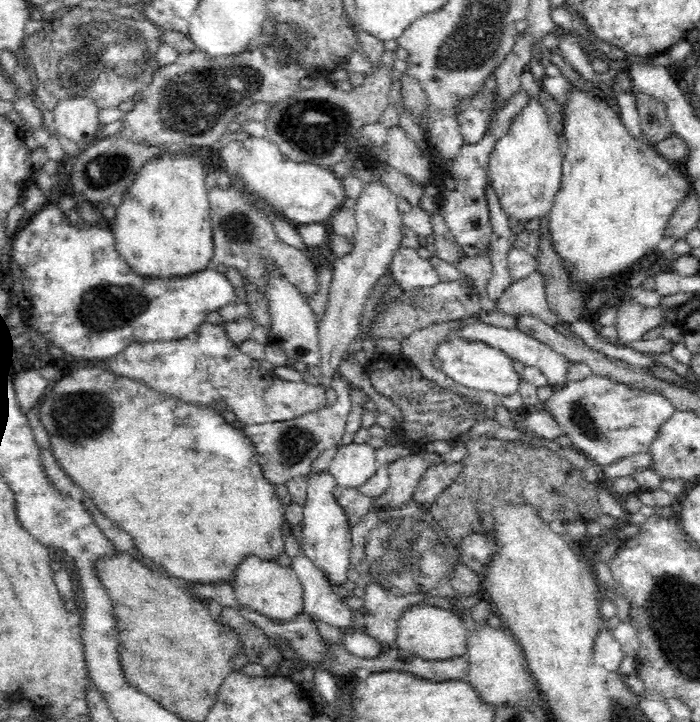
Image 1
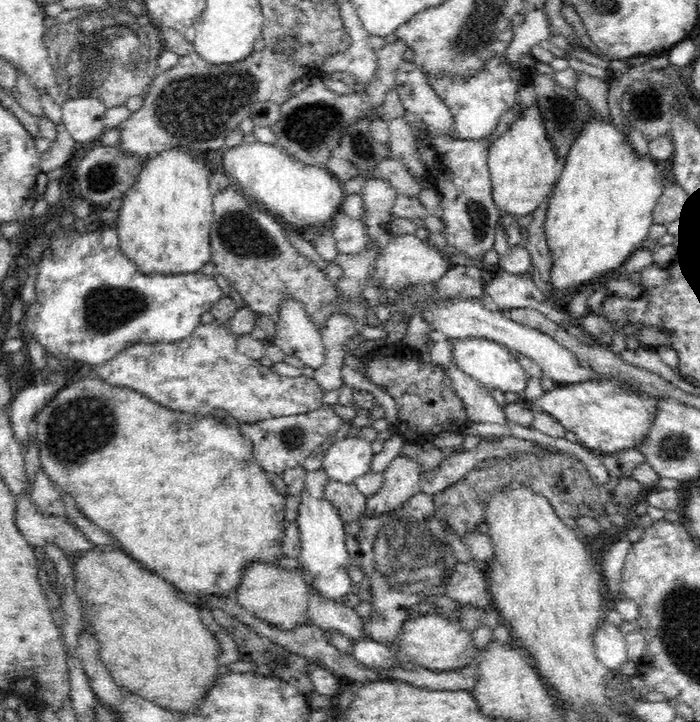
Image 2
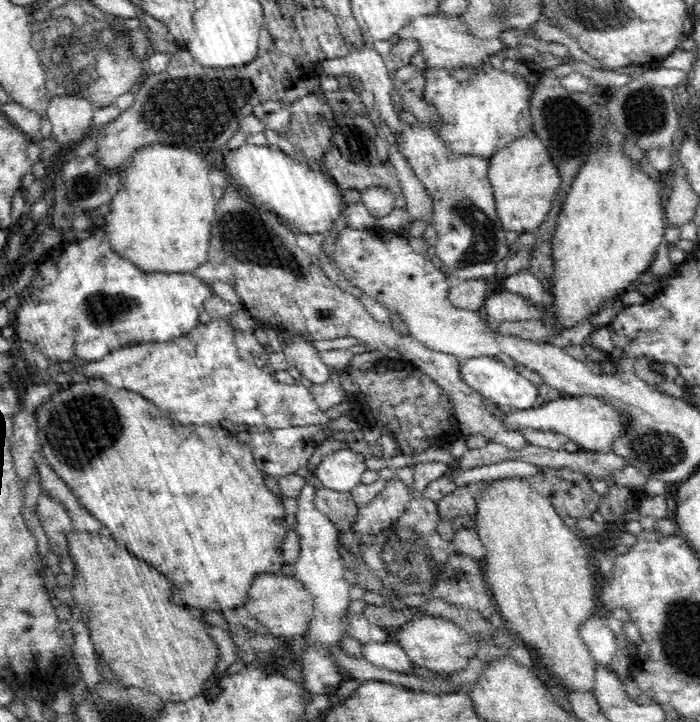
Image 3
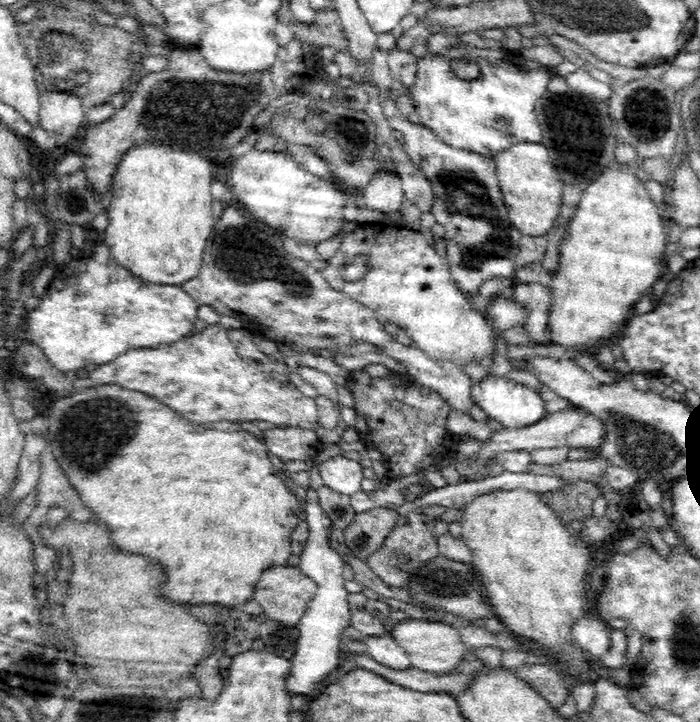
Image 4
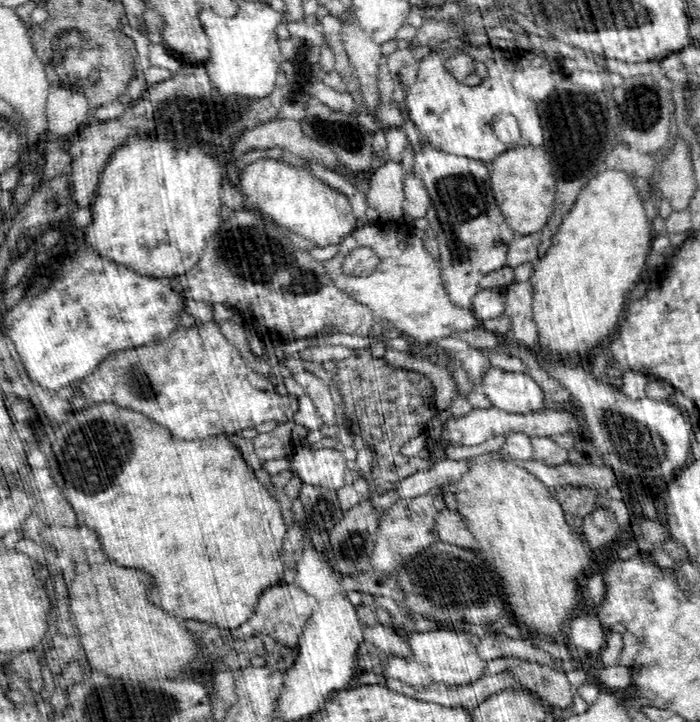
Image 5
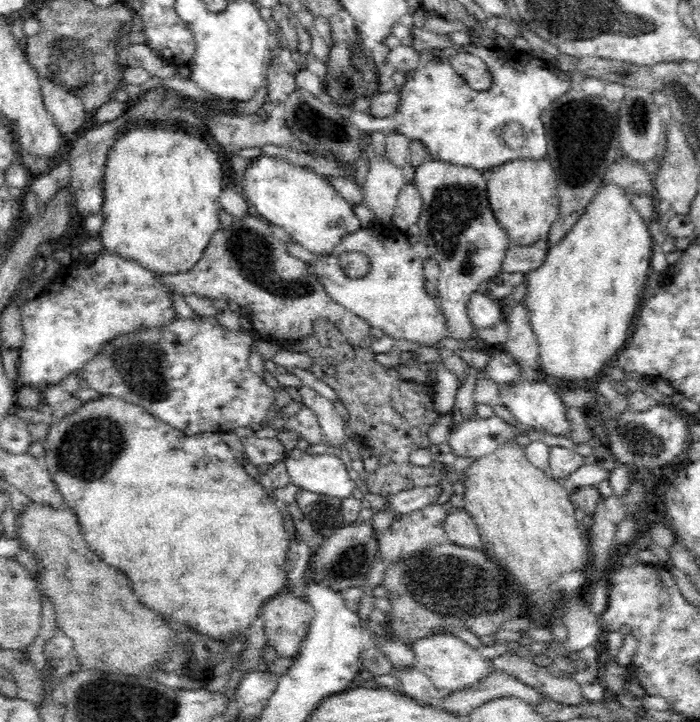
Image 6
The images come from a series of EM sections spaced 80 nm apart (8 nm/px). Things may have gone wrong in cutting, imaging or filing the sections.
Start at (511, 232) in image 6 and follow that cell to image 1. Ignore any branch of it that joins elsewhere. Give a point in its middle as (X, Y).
(525, 168)

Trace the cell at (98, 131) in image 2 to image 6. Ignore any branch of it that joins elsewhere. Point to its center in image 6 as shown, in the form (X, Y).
(67, 109)

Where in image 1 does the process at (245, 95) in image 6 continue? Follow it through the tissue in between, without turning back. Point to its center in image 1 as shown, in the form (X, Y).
(230, 12)

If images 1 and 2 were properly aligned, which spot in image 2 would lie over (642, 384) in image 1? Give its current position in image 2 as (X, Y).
(638, 379)

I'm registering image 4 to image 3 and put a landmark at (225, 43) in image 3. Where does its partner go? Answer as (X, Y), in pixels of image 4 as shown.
(241, 39)

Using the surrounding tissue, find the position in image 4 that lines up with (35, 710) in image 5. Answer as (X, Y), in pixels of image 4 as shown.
(22, 720)

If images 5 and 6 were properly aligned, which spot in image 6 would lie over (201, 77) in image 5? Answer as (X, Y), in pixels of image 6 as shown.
(187, 71)

